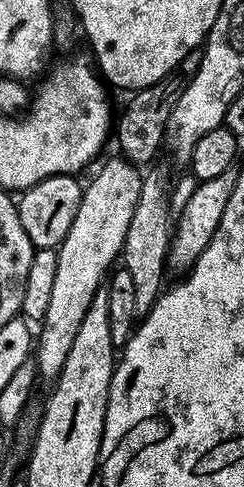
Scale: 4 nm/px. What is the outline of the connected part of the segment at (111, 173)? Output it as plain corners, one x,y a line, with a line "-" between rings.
114,158
115,160
107,160
99,168
99,173
92,178
91,181
86,181
83,197
81,198
81,206
77,210
77,218
73,218
73,226
69,226
69,234
65,234
63,243
59,245
57,251
59,257
57,258
57,275
53,281
53,295
49,297
49,307
45,309
45,314
41,321
41,327
37,332
37,343
33,348
33,359
38,368
38,375
47,382
54,382
61,374
61,366
65,366
65,354
69,354
69,349
73,347
73,338
77,334
77,329
81,326
81,318
85,318
85,310
89,310
89,302
93,302
95,292
98,288
104,287
105,281
108,279
109,273
112,271
113,265
120,259
123,251
123,243
125,242
125,234
129,230
129,221
133,219
133,210
137,210
137,198
141,198
141,182
143,181
143,172
140,171
136,165
130,164
128,160
122,158

